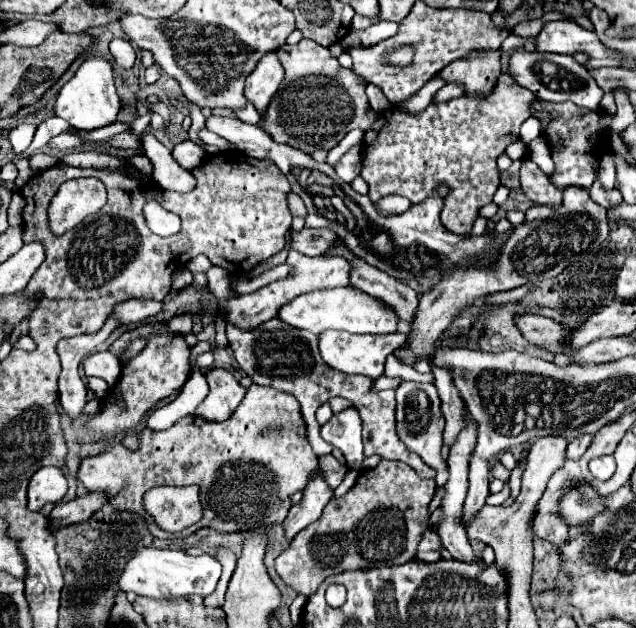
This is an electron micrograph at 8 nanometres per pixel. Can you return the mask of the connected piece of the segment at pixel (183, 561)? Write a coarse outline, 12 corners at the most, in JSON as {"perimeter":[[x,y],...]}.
{"perimeter":[[144,547],[118,589],[152,599],[216,589],[220,563]]}

